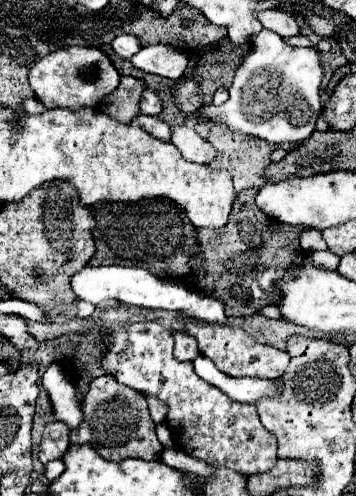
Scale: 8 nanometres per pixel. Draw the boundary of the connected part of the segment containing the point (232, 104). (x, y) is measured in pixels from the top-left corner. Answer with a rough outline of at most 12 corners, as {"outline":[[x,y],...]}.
{"outline":[[262,30],[214,116],[270,144],[322,110],[316,48]]}

